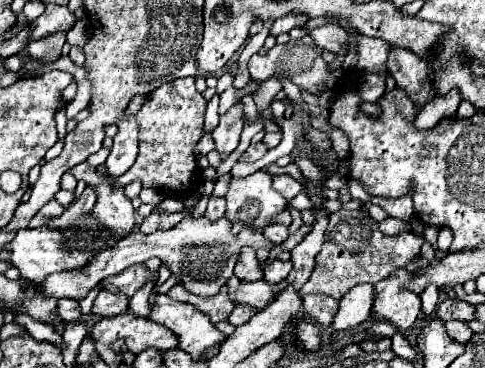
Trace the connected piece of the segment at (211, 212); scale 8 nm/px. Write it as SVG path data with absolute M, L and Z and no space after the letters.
M212 195L209 199L204 216L210 221L216 221L224 217L226 211L226 201L224 197Z

